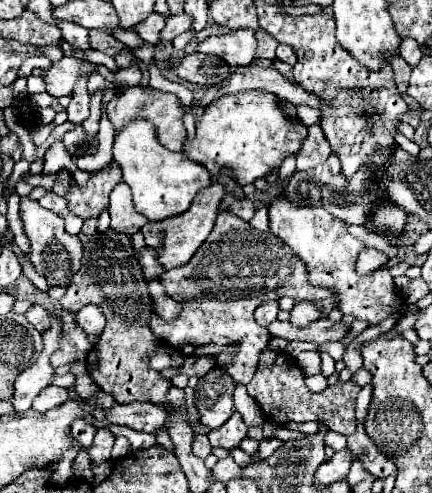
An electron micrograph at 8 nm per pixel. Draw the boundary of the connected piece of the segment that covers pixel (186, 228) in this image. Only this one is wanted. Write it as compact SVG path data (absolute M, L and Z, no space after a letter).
M212 182L208 188L204 188L196 196L194 204L186 212L182 212L178 216L164 218L162 222L158 220L158 222L144 224L142 232L144 232L144 238L146 238L146 246L150 246L158 252L158 260L160 260L160 264L166 266L166 270L186 264L196 254L198 246L202 246L202 242L210 236L210 230L214 228L216 214L218 214L218 208L220 208L224 194L226 194L224 186L220 182Z

